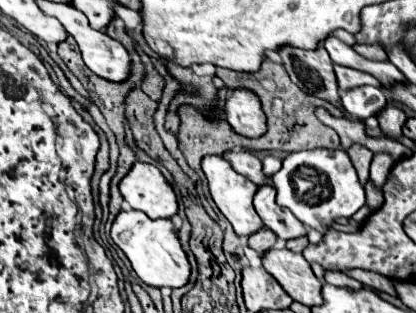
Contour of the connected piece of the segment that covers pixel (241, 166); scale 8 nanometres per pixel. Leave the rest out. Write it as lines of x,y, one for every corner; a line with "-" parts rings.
227,150
227,152
223,152
223,158
233,166
233,170
237,170
243,176
247,176
257,186
259,184
271,184
271,180
261,172
261,160
253,152

